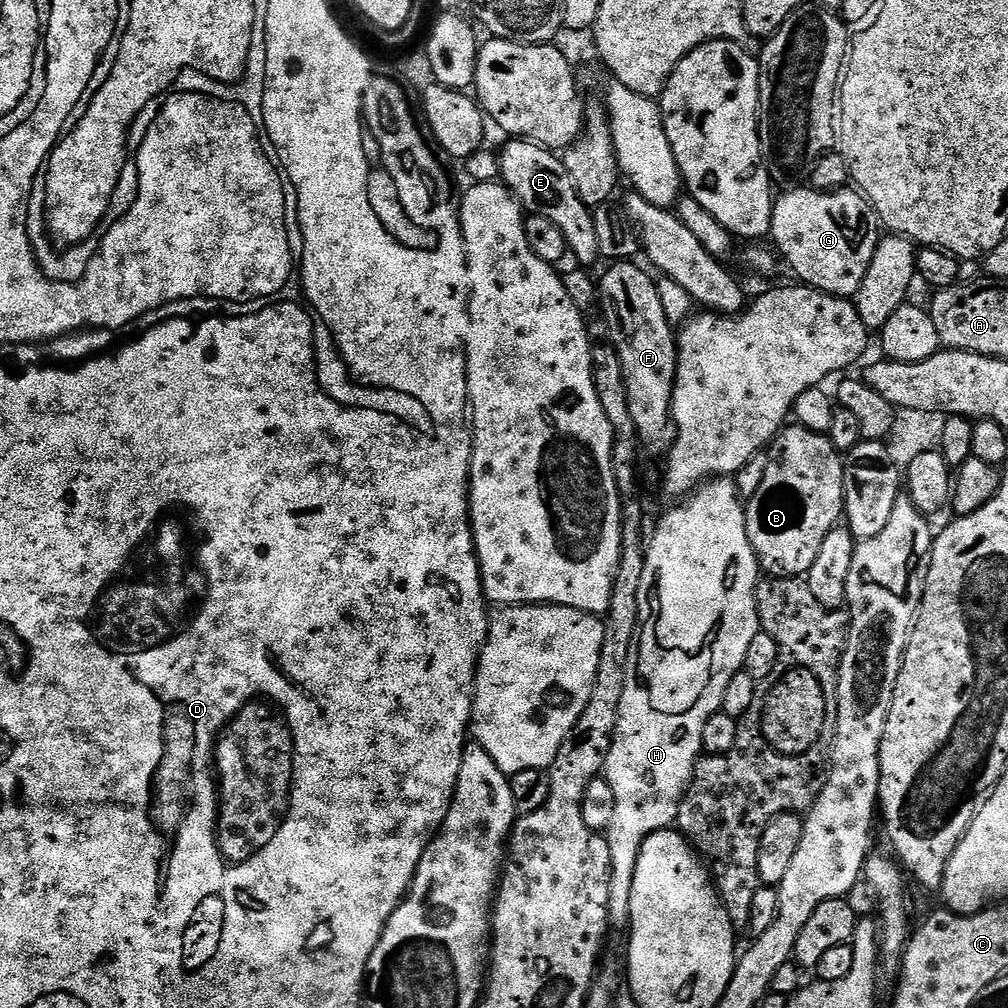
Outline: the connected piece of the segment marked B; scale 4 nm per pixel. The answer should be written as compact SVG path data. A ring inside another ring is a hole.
M799 426L785 427L767 453L766 478L746 504L746 530L768 576L800 578L814 566L826 534L838 527L845 515L844 461L825 433Z

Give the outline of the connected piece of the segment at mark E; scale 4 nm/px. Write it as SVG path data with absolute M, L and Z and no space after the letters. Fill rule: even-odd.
M512 138L504 149L499 149L500 180L505 188L512 191L513 196L529 213L537 212L550 222L555 222L558 230L566 234L568 251L574 257L575 263L580 266L589 266L595 260L601 259L598 250L598 233L594 230L593 209L578 198L578 190L566 174L563 159L555 151L544 148L540 144L533 144L523 138Z

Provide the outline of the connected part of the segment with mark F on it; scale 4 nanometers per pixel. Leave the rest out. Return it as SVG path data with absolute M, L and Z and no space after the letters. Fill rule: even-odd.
M616 262L608 266L604 277L599 277L598 304L599 307L604 307L602 320L608 329L608 339L611 340L614 350L618 350L618 358L622 362L622 374L626 378L626 398L630 401L627 419L632 419L632 424L646 447L663 453L669 447L670 433L674 428L672 395L678 366L678 336L674 326L666 318L666 310L662 310L662 298L658 298L656 285L657 281L651 280L636 262Z

